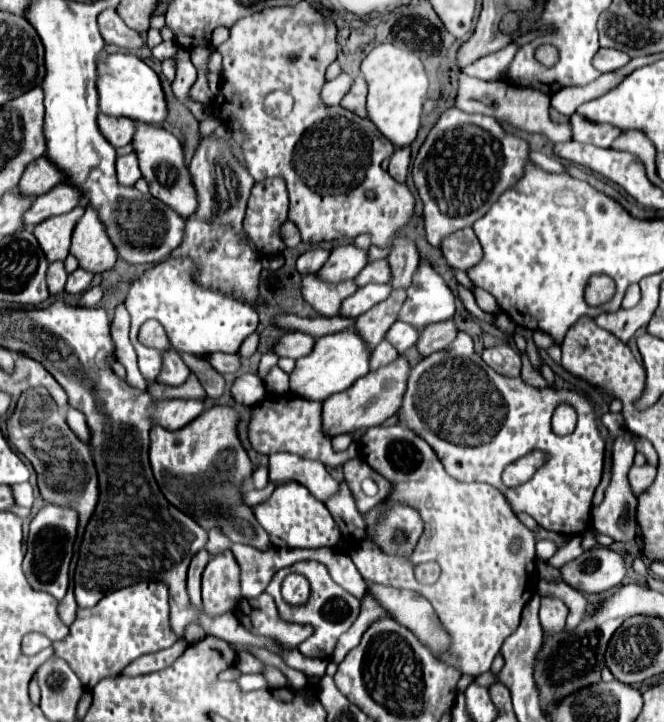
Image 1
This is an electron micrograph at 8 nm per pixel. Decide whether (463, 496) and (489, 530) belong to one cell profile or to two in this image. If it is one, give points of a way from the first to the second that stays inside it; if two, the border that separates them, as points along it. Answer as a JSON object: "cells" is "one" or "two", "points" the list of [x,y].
{"cells":"one","points":[[478,514]]}

